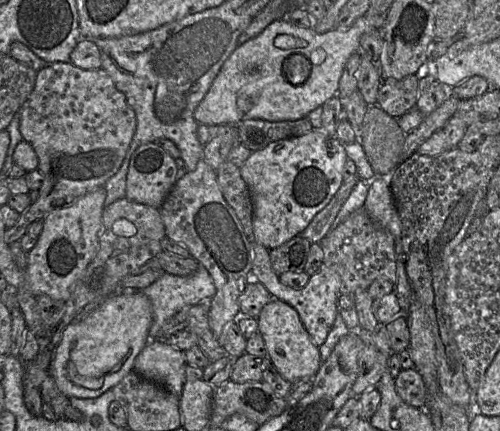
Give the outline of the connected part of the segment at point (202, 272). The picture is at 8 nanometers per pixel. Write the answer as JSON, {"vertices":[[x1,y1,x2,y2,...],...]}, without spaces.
{"vertices":[[199,263,192,275,178,276,165,272,142,292,152,303,153,322,149,338,160,339,162,326,169,318,182,309,209,303,216,294,216,287,207,269]]}

